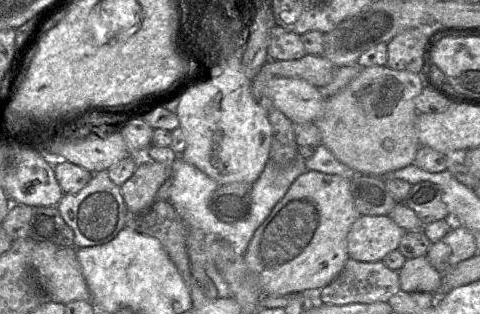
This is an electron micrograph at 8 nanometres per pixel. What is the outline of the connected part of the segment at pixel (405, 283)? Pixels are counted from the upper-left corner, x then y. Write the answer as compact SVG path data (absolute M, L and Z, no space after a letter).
M426 256L406 259L404 265L398 271L400 289L408 293L437 293L441 286L441 273L428 261Z

